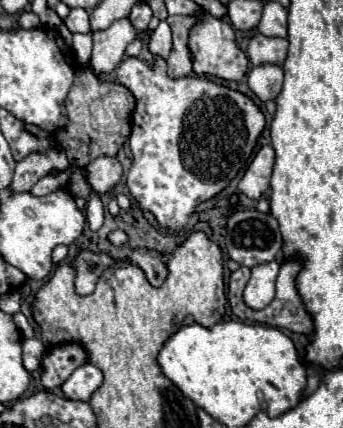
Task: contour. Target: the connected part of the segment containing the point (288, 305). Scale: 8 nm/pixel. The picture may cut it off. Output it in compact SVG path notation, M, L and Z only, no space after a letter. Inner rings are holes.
M284 262L284 264L280 266L280 274L278 274L276 298L272 300L270 306L266 306L266 308L262 308L262 310L252 310L252 308L248 308L248 306L244 304L244 298L242 298L242 292L244 292L244 288L246 288L246 284L248 284L251 270L246 266L238 268L236 272L232 272L230 284L228 284L228 302L230 302L230 306L232 306L232 312L234 312L240 320L244 320L244 322L258 322L258 324L266 324L266 326L288 328L288 330L292 330L292 332L300 332L300 334L310 336L310 332L312 332L312 318L310 318L310 314L304 310L304 304L302 304L302 300L300 300L296 288L294 288L294 278L296 278L298 270L300 270L300 264L298 264L298 262Z

